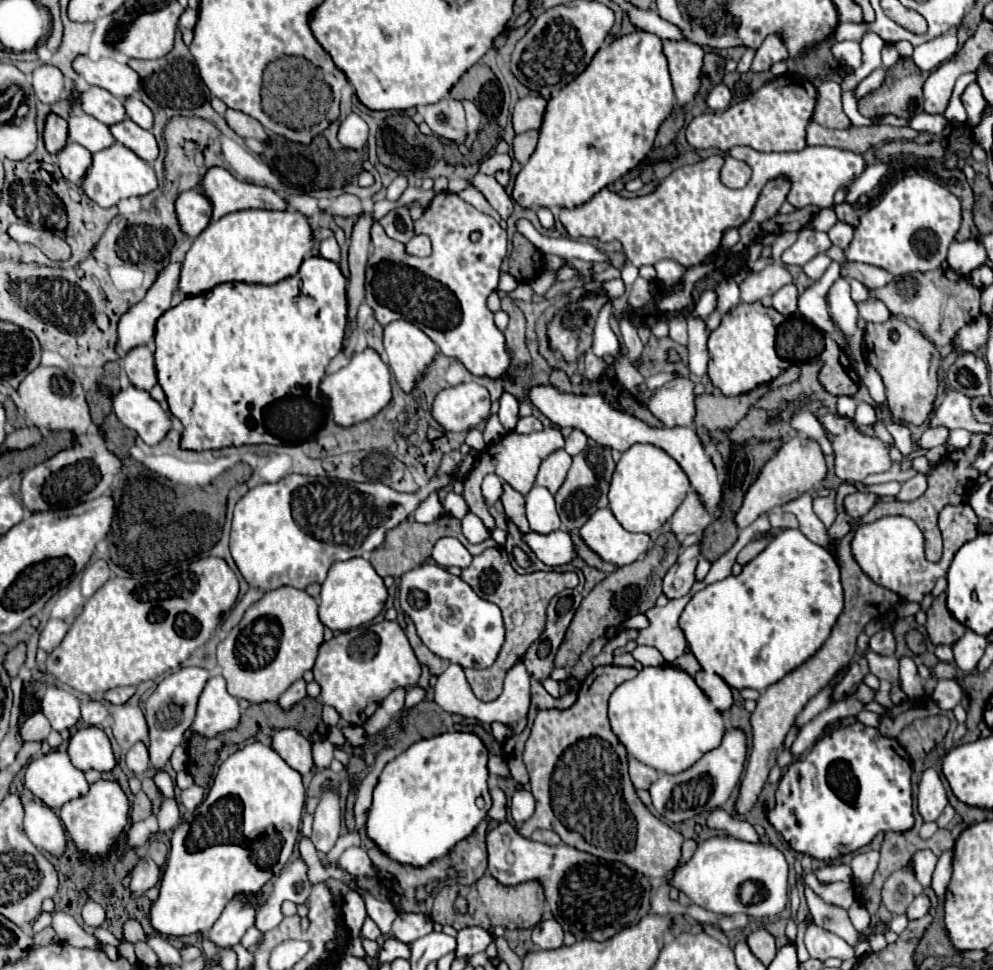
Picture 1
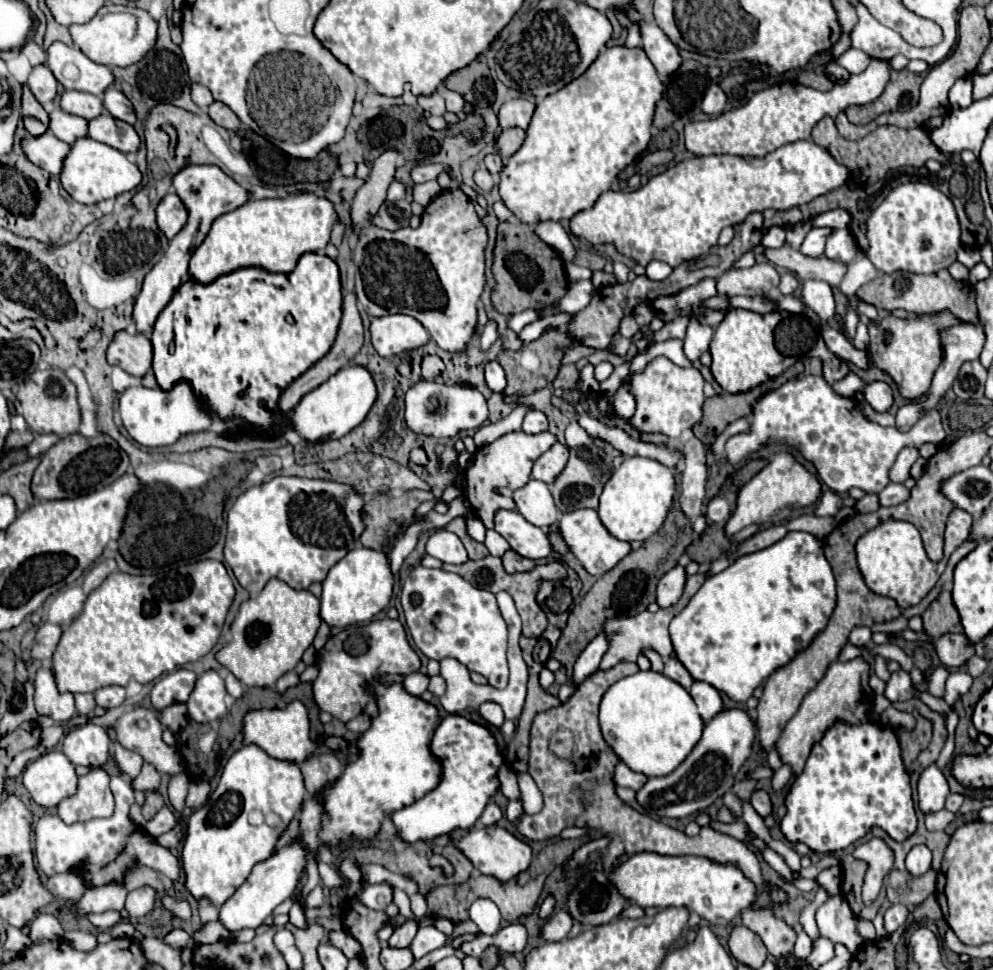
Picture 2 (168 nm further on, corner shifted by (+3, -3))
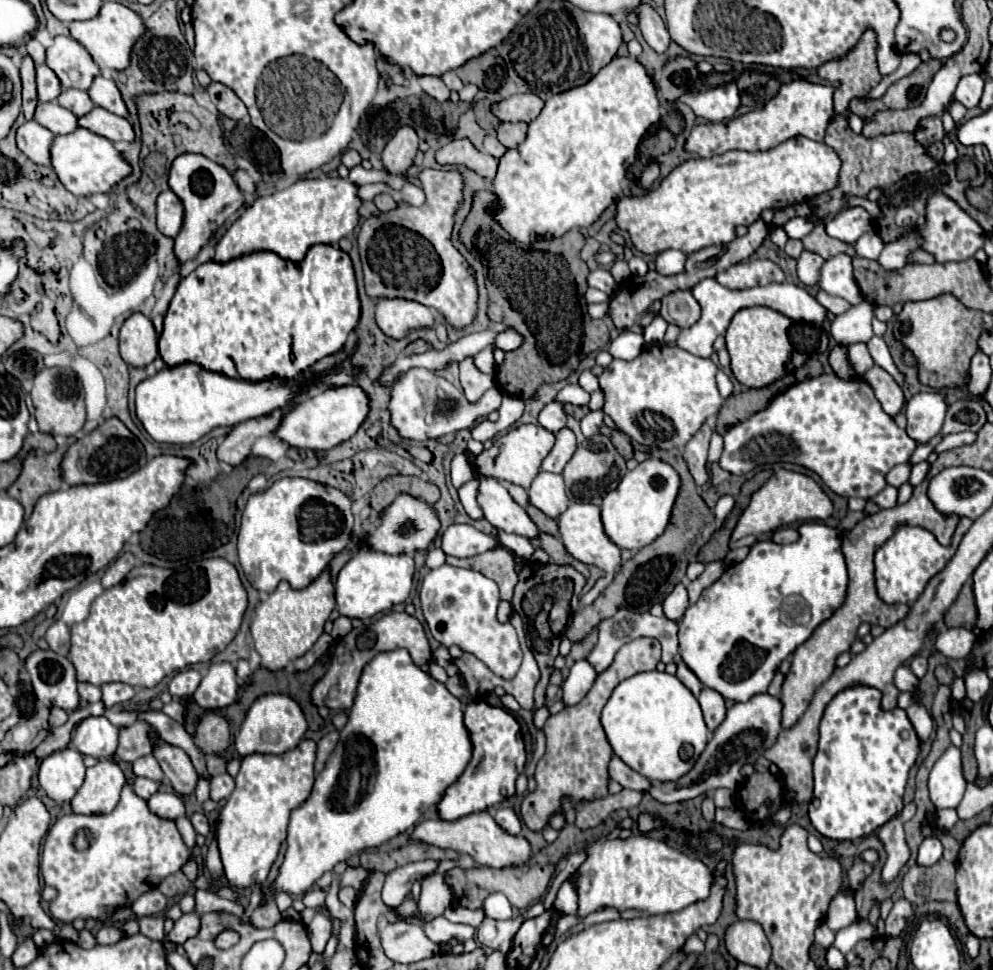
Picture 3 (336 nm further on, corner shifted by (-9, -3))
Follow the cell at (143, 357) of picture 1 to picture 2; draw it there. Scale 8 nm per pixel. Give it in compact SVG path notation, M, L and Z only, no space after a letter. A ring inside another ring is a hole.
M120 330L114 334L106 358L112 366L120 366L128 374L142 378L152 368L152 344L142 332L128 334Z

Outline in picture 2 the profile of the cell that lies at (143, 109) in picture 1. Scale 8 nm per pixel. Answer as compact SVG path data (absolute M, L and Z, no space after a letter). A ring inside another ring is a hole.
M116 86L106 88L106 92L102 94L102 104L104 104L104 110L110 112L114 118L128 122L128 124L136 122L136 114L132 110L132 104Z

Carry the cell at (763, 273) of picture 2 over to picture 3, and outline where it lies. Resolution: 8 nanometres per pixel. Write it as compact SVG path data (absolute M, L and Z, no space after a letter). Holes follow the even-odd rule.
M744 260L720 272L716 280L726 288L752 288L772 282L784 282L786 276L780 266L770 260Z

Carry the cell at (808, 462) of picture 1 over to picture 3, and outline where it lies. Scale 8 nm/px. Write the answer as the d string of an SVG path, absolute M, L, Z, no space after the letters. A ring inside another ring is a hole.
M780 468L774 472L774 476L762 488L758 488L752 494L748 508L742 512L738 524L732 532L732 540L738 540L748 534L772 532L772 530L780 528L782 524L806 522L806 520L826 520L830 514L832 514L832 502L814 478L800 474L800 472Z

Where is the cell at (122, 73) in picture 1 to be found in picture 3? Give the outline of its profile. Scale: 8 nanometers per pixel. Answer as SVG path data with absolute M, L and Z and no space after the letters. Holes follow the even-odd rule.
M56 36L54 44L46 50L46 64L56 72L64 88L88 90L92 78L100 76L100 68L80 42L70 36Z

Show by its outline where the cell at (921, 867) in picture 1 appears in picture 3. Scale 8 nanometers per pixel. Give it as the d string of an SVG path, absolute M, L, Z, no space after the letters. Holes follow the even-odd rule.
M926 838L918 848L918 864L934 866L942 858L942 844L938 838Z

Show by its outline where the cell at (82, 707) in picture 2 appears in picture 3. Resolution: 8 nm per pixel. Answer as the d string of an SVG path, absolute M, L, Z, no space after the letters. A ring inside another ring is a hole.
M80 682L80 684L78 684L78 694L80 694L82 700L86 700L86 702L90 702L90 704L100 702L100 698L102 698L100 688L94 686L94 684L86 684L86 682Z

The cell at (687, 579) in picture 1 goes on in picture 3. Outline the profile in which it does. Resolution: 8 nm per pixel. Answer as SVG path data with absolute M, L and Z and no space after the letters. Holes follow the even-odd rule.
M680 582L680 584L668 594L668 598L662 602L662 606L664 606L664 614L666 614L668 618L672 618L672 620L680 620L682 614L686 612L686 608L690 606L690 604L688 604L688 592L686 592L686 586Z

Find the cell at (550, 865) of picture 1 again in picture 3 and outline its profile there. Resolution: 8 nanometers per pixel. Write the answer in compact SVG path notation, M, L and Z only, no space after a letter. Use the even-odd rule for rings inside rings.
M476 812L454 822L446 820L426 820L418 824L412 832L412 838L418 842L426 842L438 848L450 848L460 854L468 854L476 864L488 868L504 868L504 866L522 866L530 860L532 848L524 836L512 836L506 830L500 830L490 812Z

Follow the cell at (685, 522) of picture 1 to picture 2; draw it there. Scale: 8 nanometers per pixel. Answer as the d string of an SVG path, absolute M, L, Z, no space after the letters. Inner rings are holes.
M694 436L682 446L684 456L684 472L680 484L680 508L688 518L696 518L702 514L704 506L704 486L708 478L706 470L706 446Z

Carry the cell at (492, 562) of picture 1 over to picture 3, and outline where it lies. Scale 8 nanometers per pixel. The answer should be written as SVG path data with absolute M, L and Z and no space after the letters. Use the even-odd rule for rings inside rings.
M500 546L496 550L472 556L472 558L454 558L448 556L446 562L450 566L458 566L458 568L470 568L476 570L480 574L484 574L486 578L494 580L500 588L500 598L512 598L512 590L516 586L516 570L514 570L514 554Z

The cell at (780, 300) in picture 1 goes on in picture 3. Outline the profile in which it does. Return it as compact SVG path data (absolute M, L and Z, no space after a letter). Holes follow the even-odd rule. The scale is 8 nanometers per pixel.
M802 252L802 256L798 258L798 278L800 278L800 282L806 284L806 286L818 286L822 264L824 264L824 260L818 254Z

